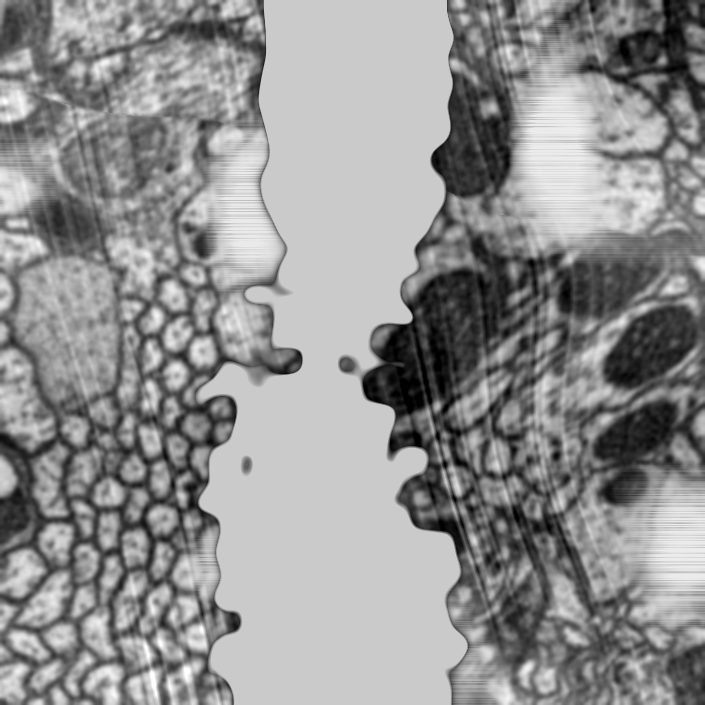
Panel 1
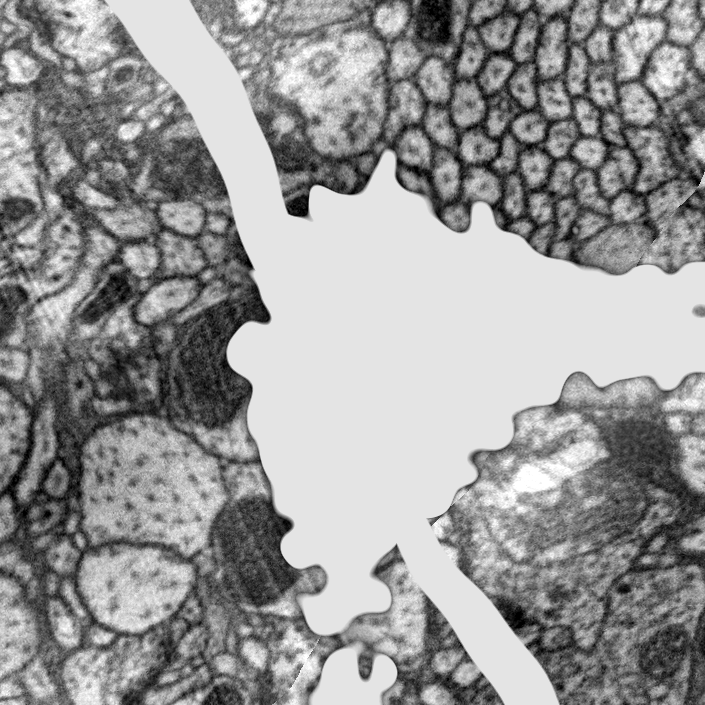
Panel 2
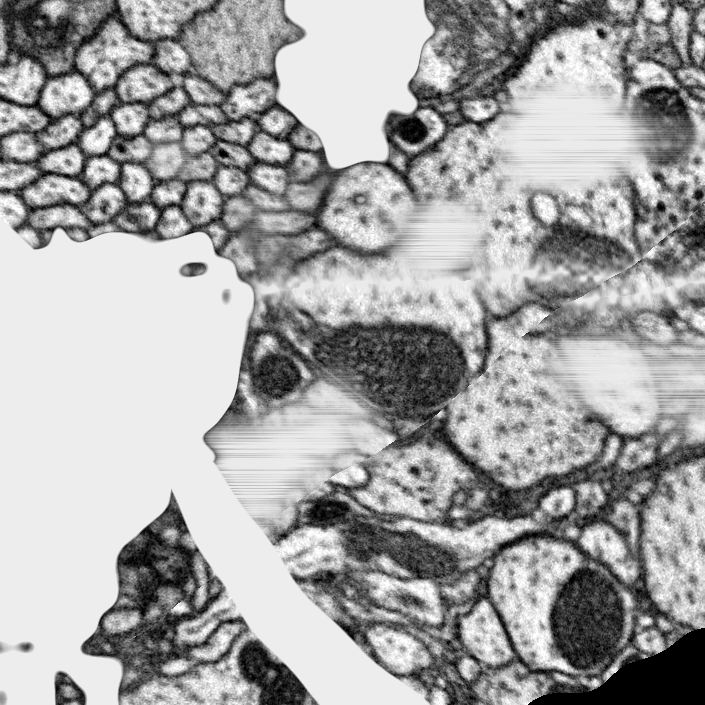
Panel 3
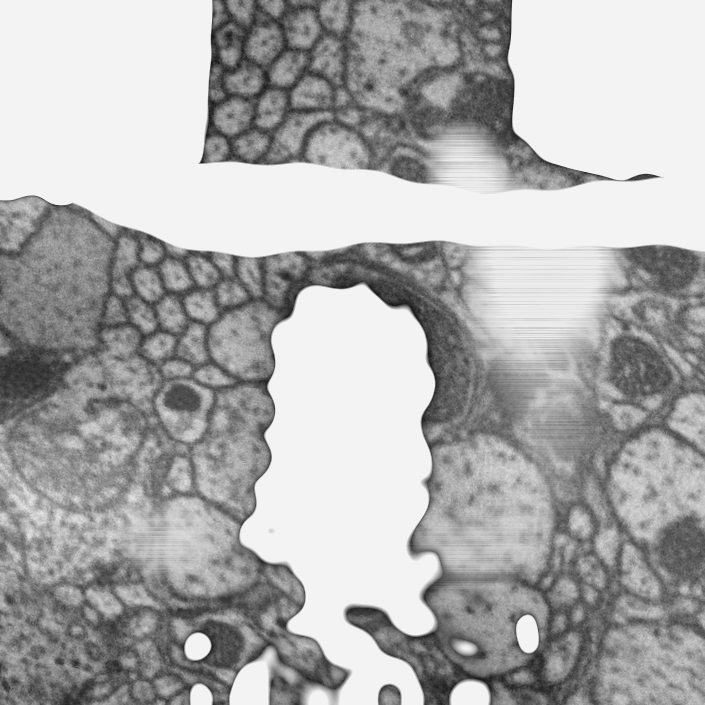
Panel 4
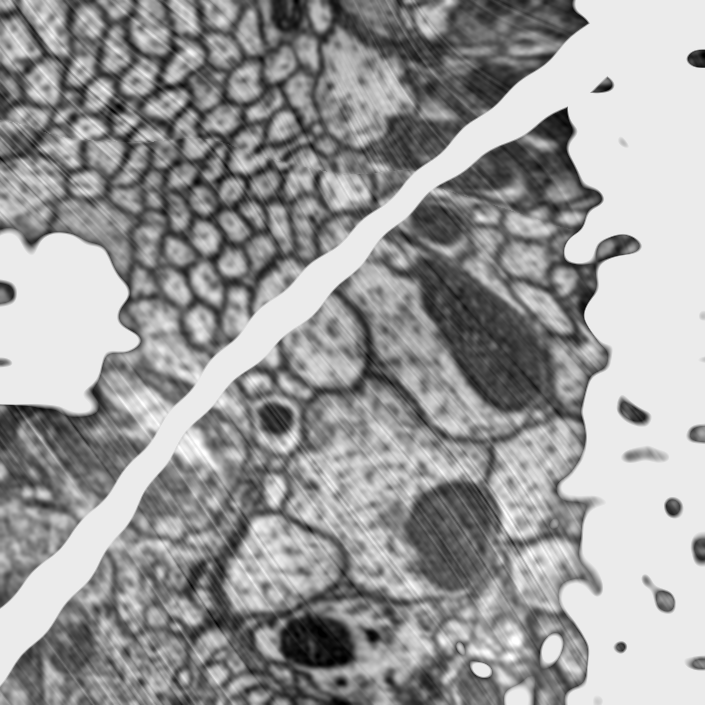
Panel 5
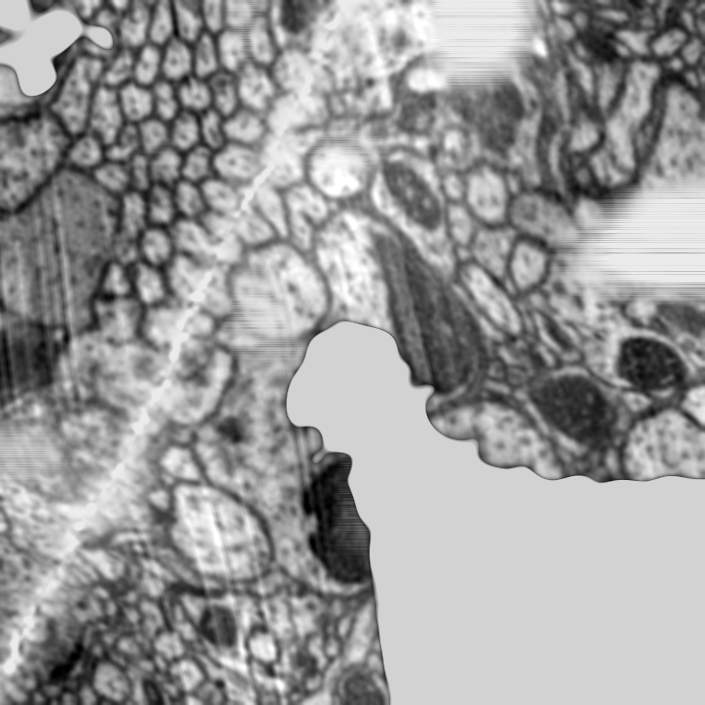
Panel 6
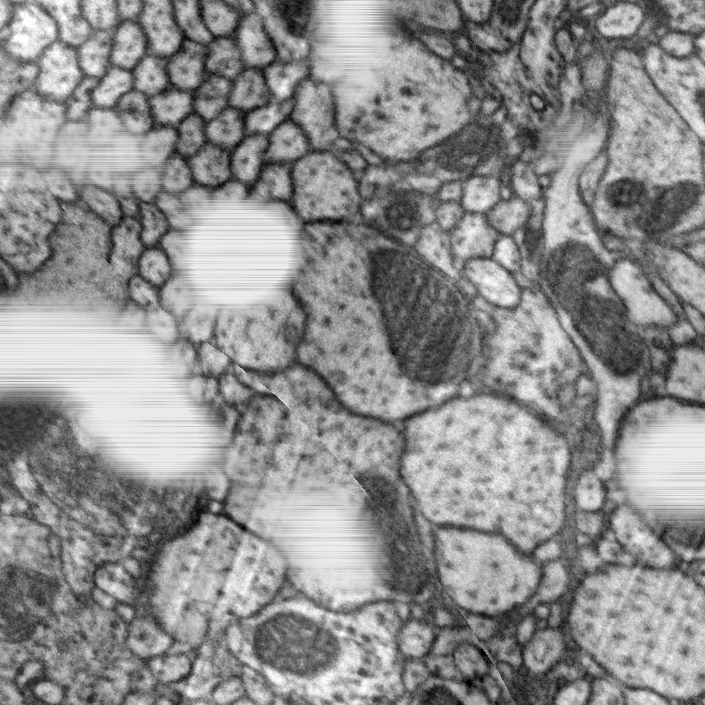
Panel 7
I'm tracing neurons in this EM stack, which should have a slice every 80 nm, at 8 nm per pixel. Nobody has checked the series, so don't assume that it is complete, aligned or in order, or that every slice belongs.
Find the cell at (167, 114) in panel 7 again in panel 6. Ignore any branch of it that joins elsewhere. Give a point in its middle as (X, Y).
(195, 96)

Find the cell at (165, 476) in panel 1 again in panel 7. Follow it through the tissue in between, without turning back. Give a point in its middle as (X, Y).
(159, 144)

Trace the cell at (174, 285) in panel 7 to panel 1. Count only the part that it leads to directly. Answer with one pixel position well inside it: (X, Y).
(176, 339)

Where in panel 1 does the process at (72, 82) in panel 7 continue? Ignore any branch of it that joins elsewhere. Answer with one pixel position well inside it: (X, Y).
(58, 539)

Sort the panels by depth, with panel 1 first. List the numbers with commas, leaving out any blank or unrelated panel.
1, 6, 4, 2, 5, 3, 7

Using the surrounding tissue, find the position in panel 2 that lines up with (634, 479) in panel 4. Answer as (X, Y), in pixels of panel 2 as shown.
(0, 429)

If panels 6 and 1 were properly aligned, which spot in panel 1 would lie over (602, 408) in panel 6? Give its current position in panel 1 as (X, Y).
(646, 267)

